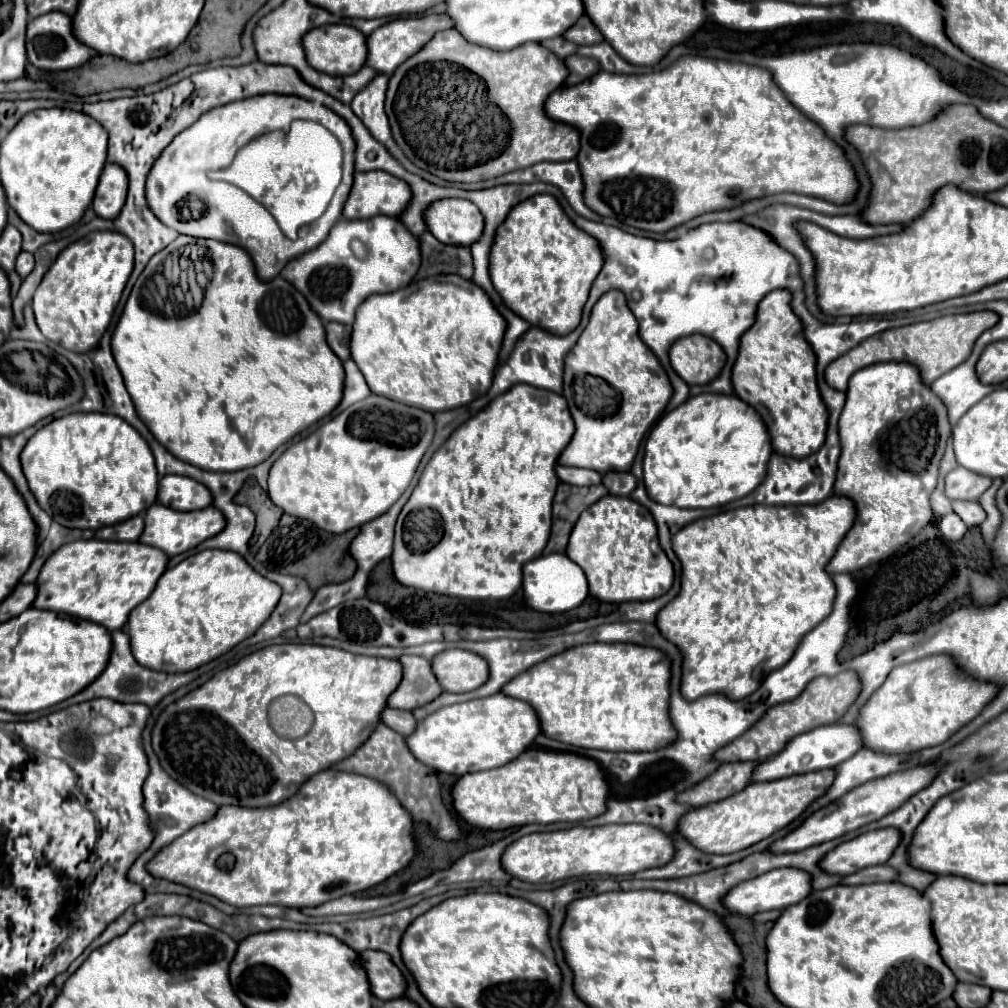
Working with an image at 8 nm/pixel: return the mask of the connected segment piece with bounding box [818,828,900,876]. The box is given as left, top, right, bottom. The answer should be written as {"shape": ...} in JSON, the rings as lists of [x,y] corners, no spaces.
{"shape":[[[896,828],[870,830],[854,840],[838,844],[834,850],[824,854],[818,866],[828,874],[838,874],[838,876],[854,874],[862,868],[884,864],[892,856],[892,850],[898,846],[898,842],[900,842],[900,832]]]}

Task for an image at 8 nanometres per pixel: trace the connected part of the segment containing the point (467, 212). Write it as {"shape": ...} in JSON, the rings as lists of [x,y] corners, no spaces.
{"shape":[[[444,198],[428,204],[424,210],[426,228],[442,244],[460,244],[470,246],[482,236],[484,218],[480,210],[458,198]]]}

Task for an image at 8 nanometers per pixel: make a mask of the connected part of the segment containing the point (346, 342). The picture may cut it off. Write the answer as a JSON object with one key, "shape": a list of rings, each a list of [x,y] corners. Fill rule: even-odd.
{"shape":[[[340,322],[326,324],[326,340],[342,362],[346,362],[350,358],[350,332],[352,332],[352,328],[346,324],[340,324]]]}

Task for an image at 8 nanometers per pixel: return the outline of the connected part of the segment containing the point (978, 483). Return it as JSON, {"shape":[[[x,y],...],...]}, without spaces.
{"shape":[[[958,466],[956,470],[952,470],[946,476],[946,496],[950,500],[970,500],[976,502],[980,498],[980,494],[990,486],[990,478],[986,476],[978,476],[962,466]]]}

